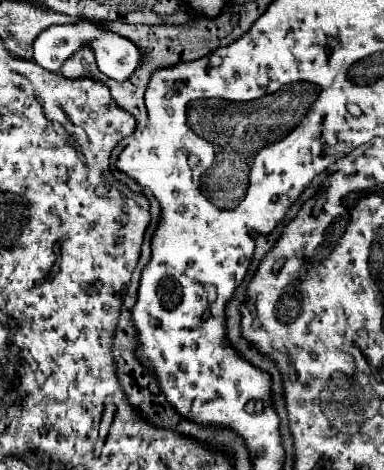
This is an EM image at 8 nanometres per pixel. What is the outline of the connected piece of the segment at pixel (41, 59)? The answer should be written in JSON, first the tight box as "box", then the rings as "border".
{"box":[33,20,141,80],"border":[[[77,20],[75,24],[49,26],[33,42],[33,60],[39,66],[43,66],[45,70],[59,72],[61,64],[67,58],[71,58],[83,46],[89,46],[93,50],[99,70],[107,78],[113,78],[113,80],[117,80],[117,78],[121,78],[121,80],[129,78],[135,72],[135,68],[139,66],[139,60],[141,60],[141,52],[137,50],[137,46],[131,40],[127,40],[127,38],[123,38],[123,36],[119,36],[119,34],[103,28],[103,26],[99,26],[99,22],[95,22],[95,20]]]}

